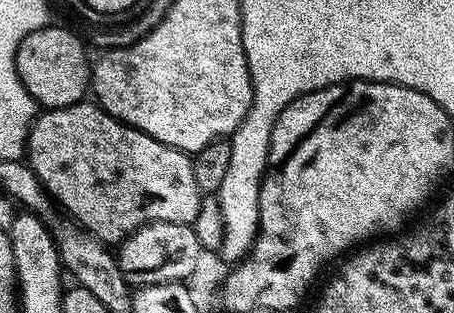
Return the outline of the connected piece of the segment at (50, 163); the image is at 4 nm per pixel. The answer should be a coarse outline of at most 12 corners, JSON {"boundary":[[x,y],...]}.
{"boundary":[[79,101],[43,110],[25,158],[107,245],[193,224],[187,152]]}

